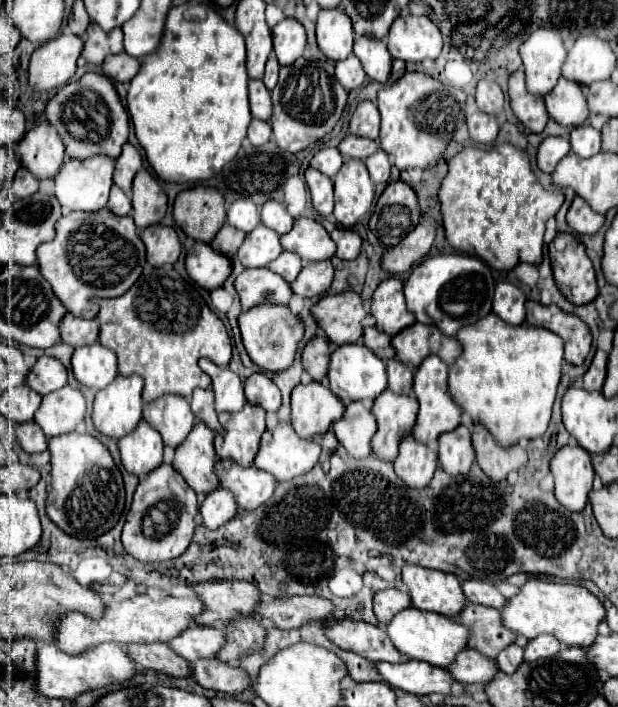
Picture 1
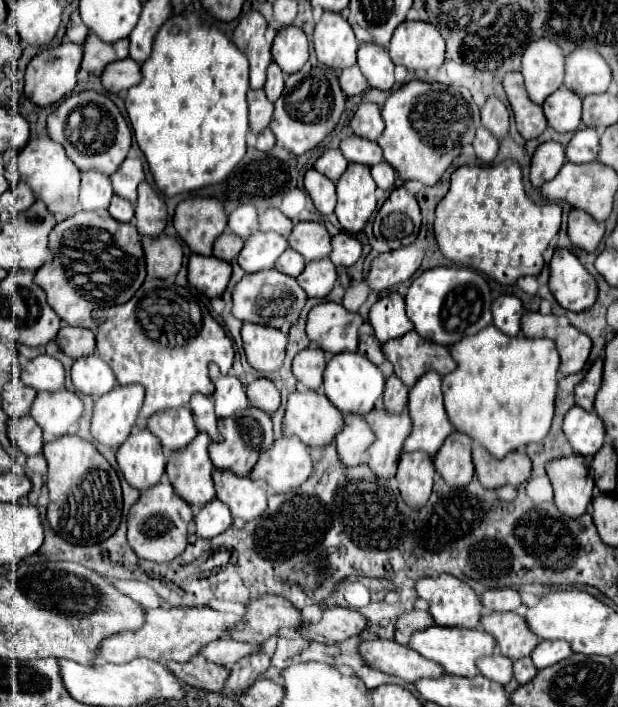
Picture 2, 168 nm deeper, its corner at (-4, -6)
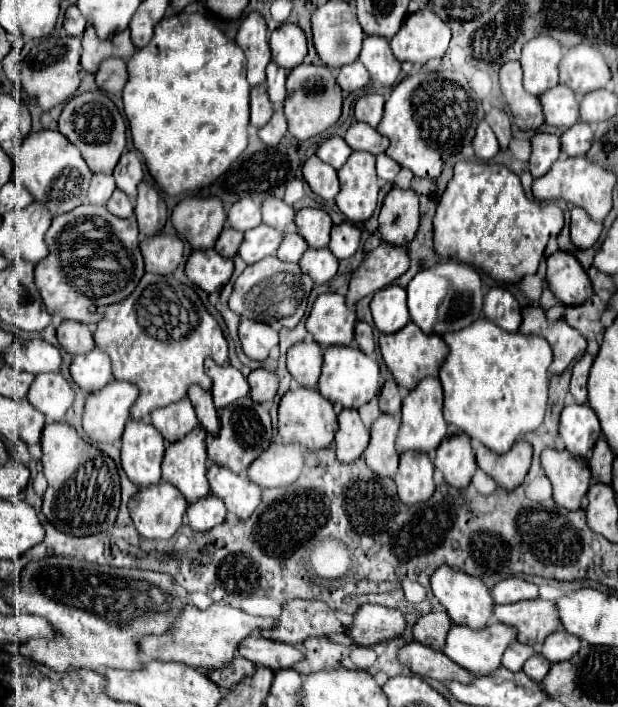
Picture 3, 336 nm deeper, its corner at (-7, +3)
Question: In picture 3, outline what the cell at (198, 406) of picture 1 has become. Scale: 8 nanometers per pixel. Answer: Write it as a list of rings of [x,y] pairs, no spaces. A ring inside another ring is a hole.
[[[193,384],[189,386],[189,400],[197,412],[199,424],[209,432],[209,434],[219,434],[219,418],[217,418],[217,408],[213,404],[213,398],[207,390],[203,390],[201,386]]]

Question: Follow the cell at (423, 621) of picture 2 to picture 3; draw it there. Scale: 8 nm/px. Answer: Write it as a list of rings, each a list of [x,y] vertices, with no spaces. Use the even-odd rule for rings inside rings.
[[[433,610],[415,622],[413,638],[425,646],[441,650],[449,626],[451,626],[451,618],[443,610]]]

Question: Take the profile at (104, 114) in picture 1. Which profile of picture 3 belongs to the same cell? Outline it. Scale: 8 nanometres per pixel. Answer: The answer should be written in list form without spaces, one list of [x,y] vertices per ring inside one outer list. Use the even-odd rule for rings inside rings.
[[[99,90],[83,92],[65,104],[65,108],[59,116],[59,132],[65,134],[73,146],[77,146],[77,150],[85,158],[87,166],[91,168],[91,172],[109,174],[117,166],[117,162],[127,146],[127,126],[125,126],[123,116],[119,114],[117,106],[109,100],[109,96]]]

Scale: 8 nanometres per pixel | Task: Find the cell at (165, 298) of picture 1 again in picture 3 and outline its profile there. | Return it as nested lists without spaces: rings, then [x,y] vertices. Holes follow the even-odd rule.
[[[145,274],[129,298],[125,298],[115,306],[105,308],[105,316],[97,324],[93,338],[95,338],[95,346],[101,348],[105,354],[109,354],[113,362],[113,376],[117,380],[127,380],[139,386],[141,394],[131,408],[131,418],[135,420],[147,418],[155,408],[183,400],[191,384],[199,384],[205,390],[209,390],[211,378],[203,370],[203,360],[207,356],[211,356],[219,366],[229,362],[229,346],[221,326],[207,312],[197,292],[191,286],[177,282],[173,276],[163,278],[159,274]]]

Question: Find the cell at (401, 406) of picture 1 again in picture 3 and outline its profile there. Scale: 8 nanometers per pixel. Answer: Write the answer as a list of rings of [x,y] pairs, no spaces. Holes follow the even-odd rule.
[[[379,414],[371,426],[371,442],[365,450],[367,466],[379,476],[395,476],[399,452],[395,448],[401,418],[393,414]]]

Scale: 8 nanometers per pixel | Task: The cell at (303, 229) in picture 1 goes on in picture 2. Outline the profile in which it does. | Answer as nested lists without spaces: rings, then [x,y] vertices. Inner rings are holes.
[[[298,221],[288,237],[288,243],[306,259],[306,263],[324,259],[332,251],[330,233],[322,223],[316,221]]]

